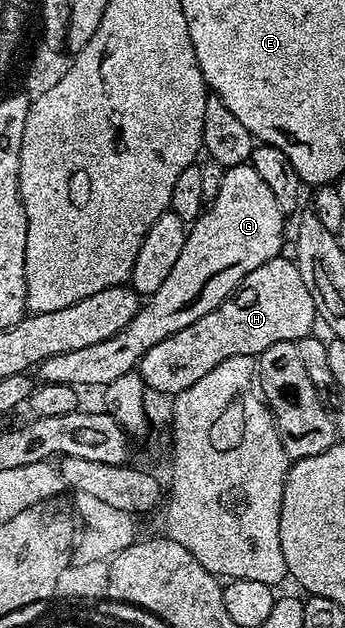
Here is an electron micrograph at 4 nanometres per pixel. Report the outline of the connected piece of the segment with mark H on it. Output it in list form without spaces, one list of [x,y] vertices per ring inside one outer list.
[[[280,256],[261,264],[261,268],[253,268],[234,294],[213,308],[213,312],[189,324],[189,328],[173,332],[161,344],[153,344],[139,361],[137,372],[148,391],[174,396],[185,392],[185,388],[193,388],[205,372],[213,372],[217,364],[233,356],[258,356],[278,342],[297,343],[312,337],[315,322],[313,296],[305,288],[302,272],[292,259]]]

